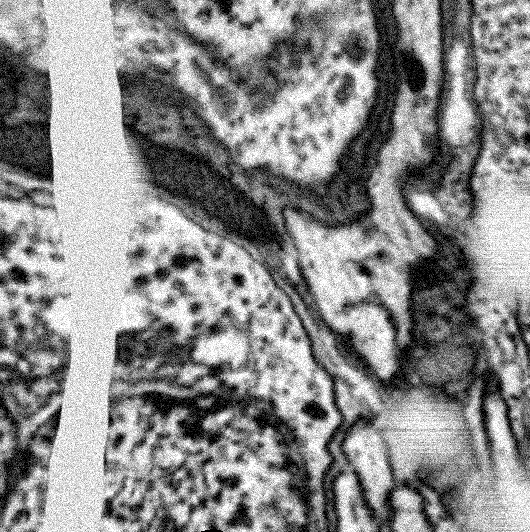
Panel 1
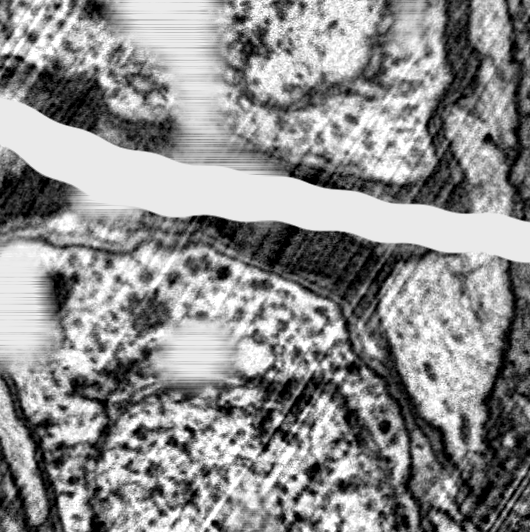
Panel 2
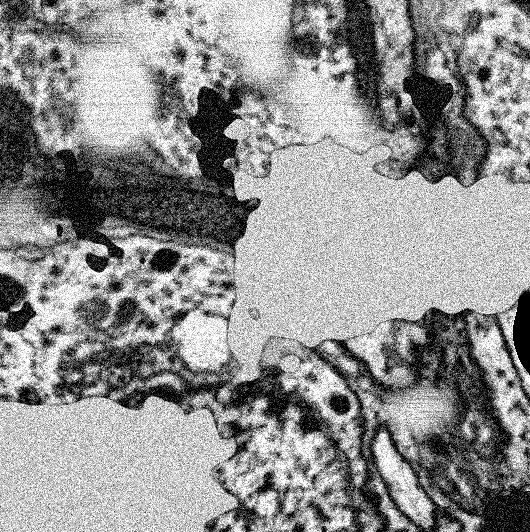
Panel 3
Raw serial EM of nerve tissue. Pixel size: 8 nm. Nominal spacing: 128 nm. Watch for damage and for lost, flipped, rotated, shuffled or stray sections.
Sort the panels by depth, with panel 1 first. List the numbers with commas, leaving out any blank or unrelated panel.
1, 3, 2

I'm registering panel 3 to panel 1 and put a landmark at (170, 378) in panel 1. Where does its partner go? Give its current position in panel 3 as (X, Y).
(169, 385)

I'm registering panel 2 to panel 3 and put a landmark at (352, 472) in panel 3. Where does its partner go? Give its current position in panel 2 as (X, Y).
(388, 495)

